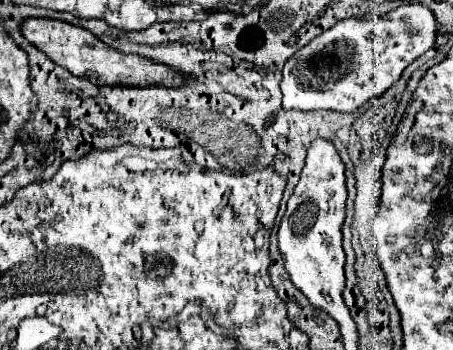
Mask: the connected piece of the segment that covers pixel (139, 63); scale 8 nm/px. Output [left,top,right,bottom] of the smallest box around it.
[20,18,182,86]

